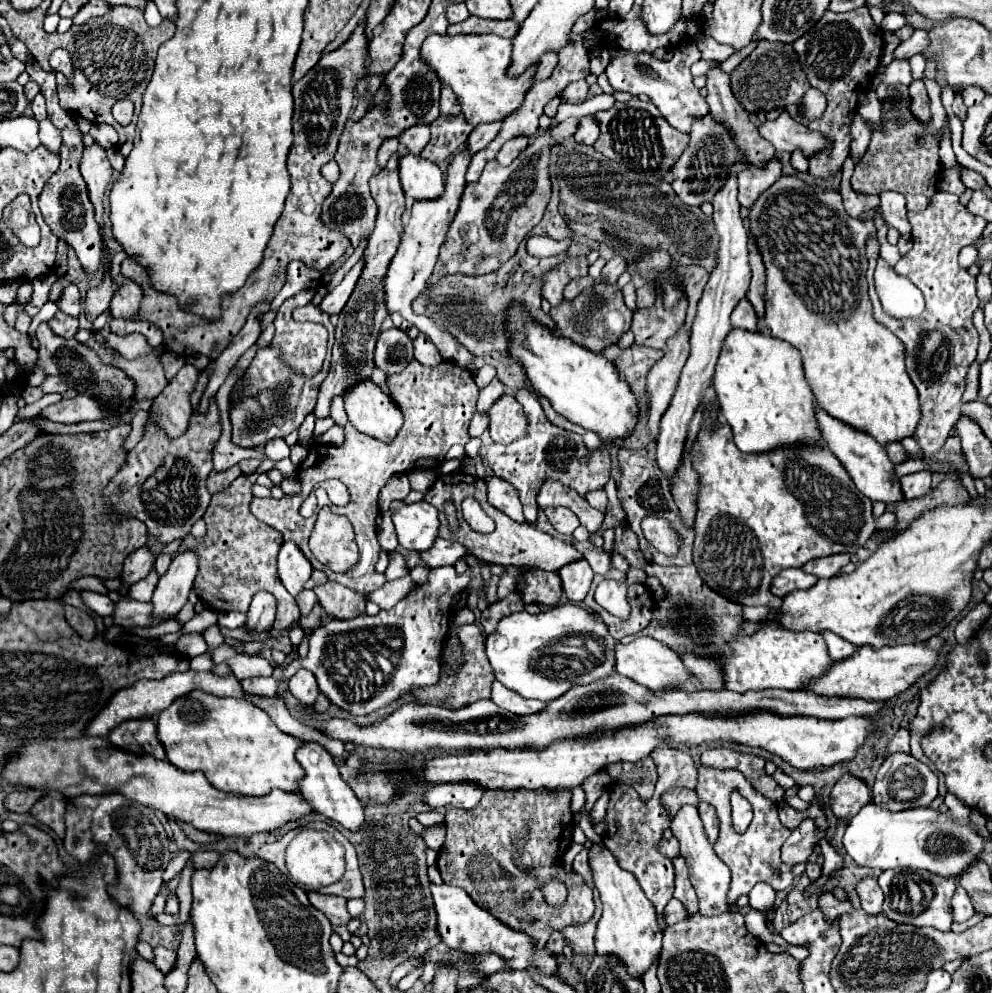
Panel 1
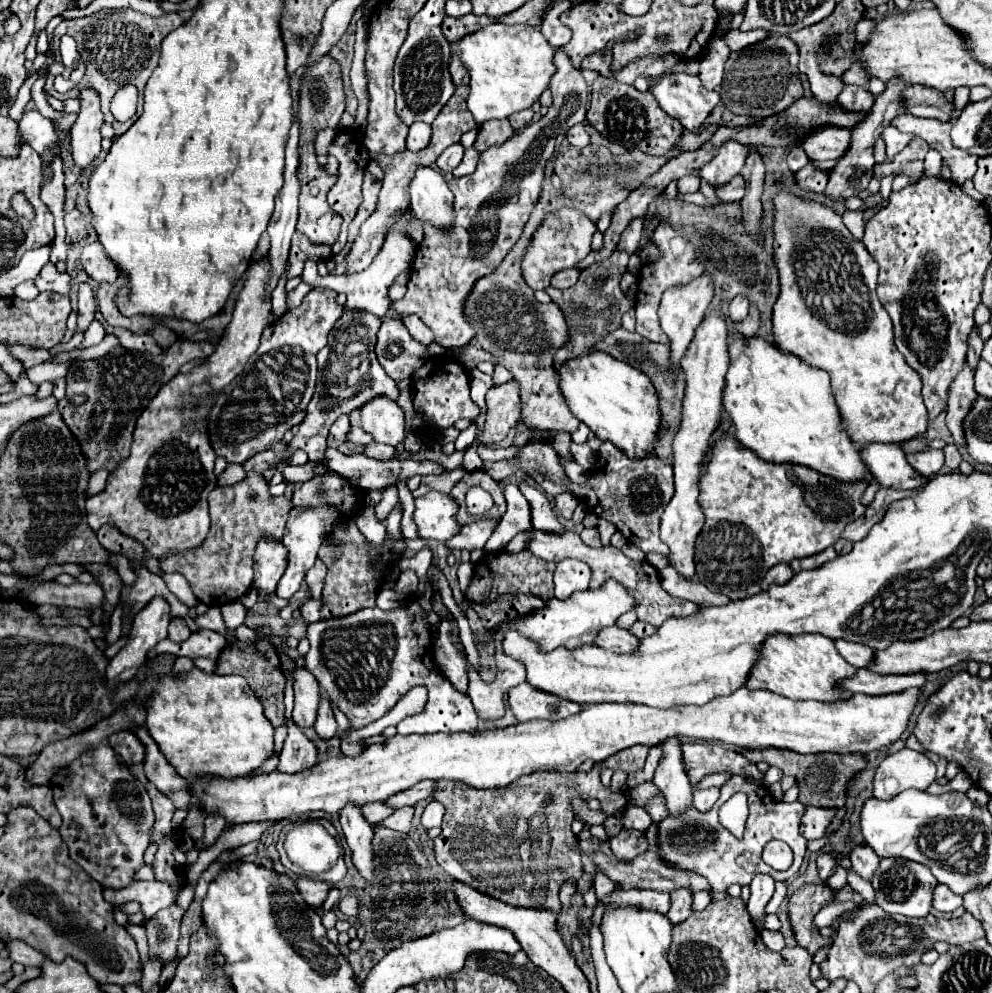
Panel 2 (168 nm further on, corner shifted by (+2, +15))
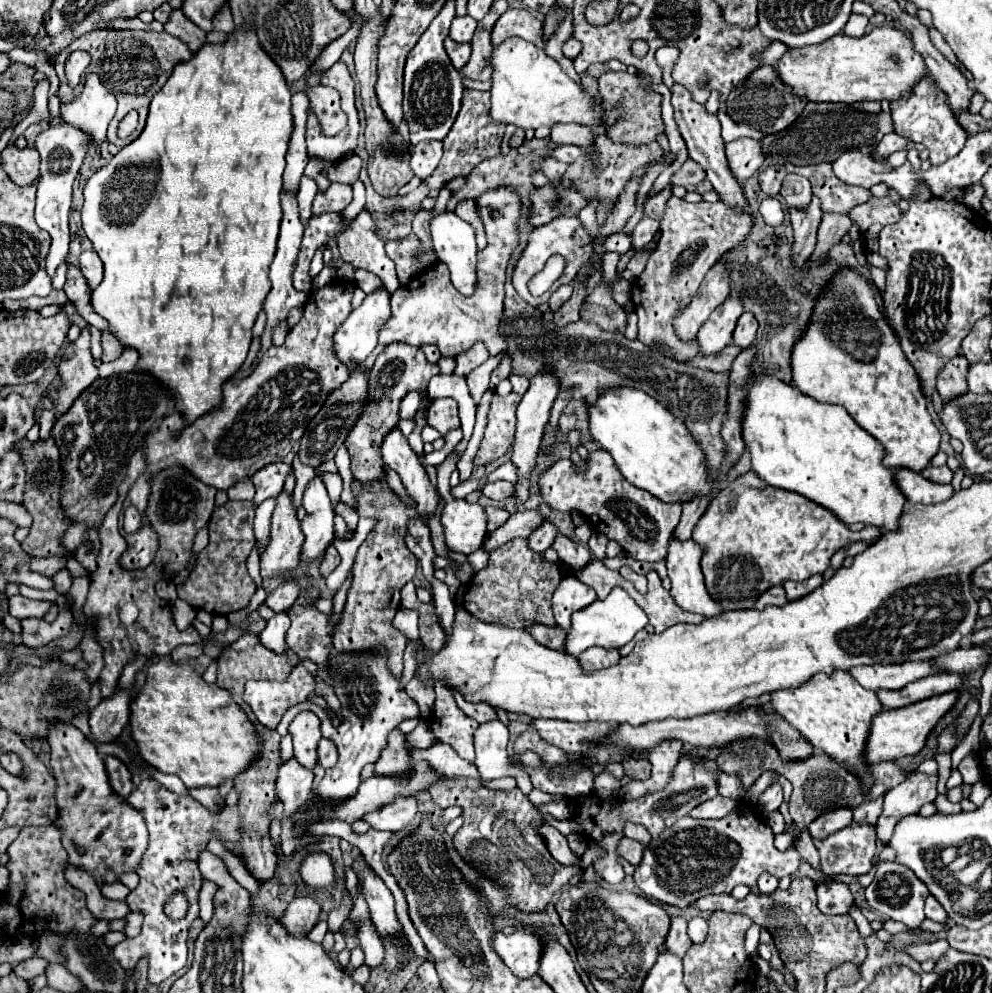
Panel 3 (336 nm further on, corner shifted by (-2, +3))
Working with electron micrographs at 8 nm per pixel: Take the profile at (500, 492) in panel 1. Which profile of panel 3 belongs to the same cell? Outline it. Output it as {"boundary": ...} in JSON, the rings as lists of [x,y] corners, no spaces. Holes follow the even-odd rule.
{"boundary":[[[552,522],[542,524],[542,528],[536,528],[536,530],[530,534],[530,538],[528,538],[530,550],[534,550],[534,552],[546,552],[546,550],[552,546],[556,534],[558,534],[558,528],[556,528]]]}

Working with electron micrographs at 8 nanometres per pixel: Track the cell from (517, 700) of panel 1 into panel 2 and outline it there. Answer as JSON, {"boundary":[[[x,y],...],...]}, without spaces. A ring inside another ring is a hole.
{"boundary":[[[528,682],[508,690],[508,706],[520,722],[534,720],[534,718],[558,720],[570,714],[578,714],[582,710],[580,704],[570,702],[556,694],[544,692],[540,688],[532,688]]]}

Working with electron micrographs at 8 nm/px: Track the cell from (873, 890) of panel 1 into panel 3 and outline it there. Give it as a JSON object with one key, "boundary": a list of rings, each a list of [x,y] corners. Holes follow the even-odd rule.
{"boundary":[[[852,822],[824,840],[814,840],[820,850],[820,864],[824,876],[868,874],[874,866],[876,852],[876,826]]]}

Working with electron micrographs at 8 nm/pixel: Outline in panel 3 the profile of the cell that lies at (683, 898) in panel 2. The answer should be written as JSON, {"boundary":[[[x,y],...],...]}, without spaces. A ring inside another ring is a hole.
{"boundary":[[[672,918],[672,926],[670,926],[670,932],[666,936],[666,942],[664,942],[664,948],[672,954],[676,954],[678,958],[684,958],[686,950],[690,948],[690,938],[686,934],[686,920],[684,918]]]}

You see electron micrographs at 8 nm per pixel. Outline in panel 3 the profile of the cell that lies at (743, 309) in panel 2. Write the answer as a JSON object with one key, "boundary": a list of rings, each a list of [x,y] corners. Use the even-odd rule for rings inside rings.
{"boundary":[[[744,312],[734,330],[734,344],[742,350],[750,348],[756,338],[756,330],[758,330],[758,320],[754,318],[752,312]]]}

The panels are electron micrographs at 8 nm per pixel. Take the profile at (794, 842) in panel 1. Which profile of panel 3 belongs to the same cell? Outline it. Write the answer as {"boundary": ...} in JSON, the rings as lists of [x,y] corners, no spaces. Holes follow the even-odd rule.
{"boundary":[[[836,808],[832,812],[826,812],[824,816],[818,816],[818,820],[814,820],[808,830],[812,834],[812,838],[824,840],[826,836],[846,828],[852,822],[852,810],[850,808]]]}

